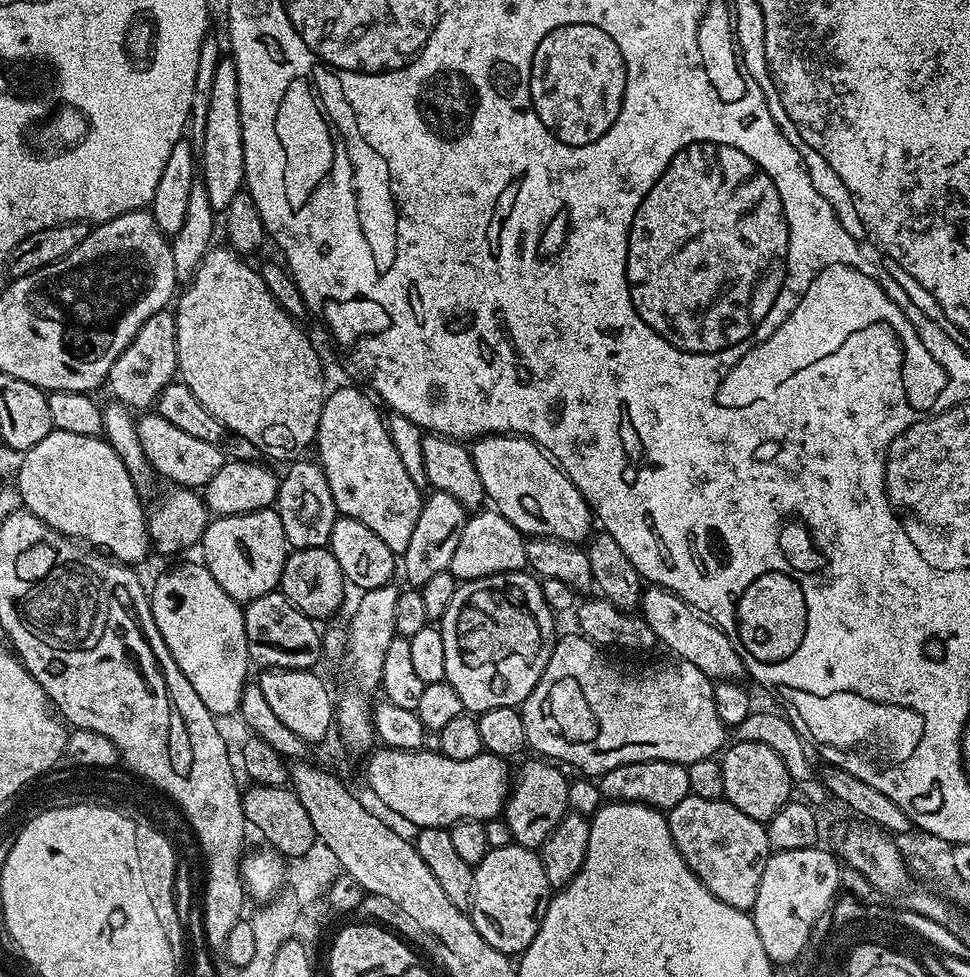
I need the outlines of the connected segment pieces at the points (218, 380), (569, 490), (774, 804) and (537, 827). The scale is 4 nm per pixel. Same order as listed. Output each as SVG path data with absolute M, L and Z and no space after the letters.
M221 246L217 252L216 250L217 248L209 251L204 257L190 283L185 287L189 288L185 292L183 289L179 293L178 299L174 304L176 353L178 354L176 366L179 379L192 391L194 398L198 398L198 402L202 402L202 406L206 406L206 410L210 410L210 414L214 414L214 418L218 418L230 430L242 434L242 438L250 438L250 442L254 442L257 453L264 455L265 452L272 460L295 461L301 455L299 452L307 444L309 447L315 441L318 422L322 418L322 406L324 405L326 387L324 388L324 368L320 365L320 356L316 353L315 346L308 341L307 334L296 325L299 323L293 317L285 314L282 306L278 306L278 302L270 294L270 290L260 276L259 271L255 267L251 268L244 261L247 259L241 258L227 247Z
M493 434L473 444L472 461L482 479L485 497L493 500L495 511L502 513L525 537L546 536L549 540L567 540L574 545L589 539L594 525L592 509L543 448L528 437L514 434Z
M737 739L734 744L722 756L724 799L738 806L738 810L742 810L750 818L761 822L772 820L774 814L778 814L778 810L789 803L791 796L788 795L794 791L786 766L782 766L782 758L778 758L778 754L774 754L774 750L770 750L770 746L766 746L761 740L752 742Z
M532 758L524 764L520 777L515 777L510 788L510 795L505 803L502 818L510 826L513 841L523 848L539 849L550 838L550 834L564 817L569 815L568 786L569 777L559 772L555 763L544 758Z

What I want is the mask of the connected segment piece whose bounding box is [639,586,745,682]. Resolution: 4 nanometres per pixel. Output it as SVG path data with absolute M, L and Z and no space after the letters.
M659 586L645 587L642 592L639 611L642 613L642 619L648 623L648 629L652 632L653 637L657 641L661 640L672 651L669 653L675 654L679 659L686 662L693 663L713 682L736 682L741 679L739 676L743 677L745 675L742 658L734 650L730 638L724 631L721 628L717 628L711 620L701 616L696 609L691 608L681 596L674 595L669 588Z

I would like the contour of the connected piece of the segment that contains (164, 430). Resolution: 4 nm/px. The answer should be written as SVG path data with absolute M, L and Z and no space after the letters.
M152 410L144 415L148 414L149 416L144 416L141 420L139 417L135 421L136 433L157 477L164 479L165 476L166 479L173 480L173 485L189 490L203 489L224 465L224 452L202 438L194 438L191 434L178 430L178 426L166 422L166 418L162 418L159 412Z

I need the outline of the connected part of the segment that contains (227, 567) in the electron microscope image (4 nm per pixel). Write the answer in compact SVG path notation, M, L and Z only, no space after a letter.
M275 507L237 516L216 516L204 531L199 547L204 548L202 563L210 570L210 574L214 574L214 582L218 582L218 586L222 586L222 590L226 590L226 594L230 594L230 598L237 602L257 600L262 598L262 594L277 591L280 586L280 575L290 551L286 534L282 530L282 520Z

